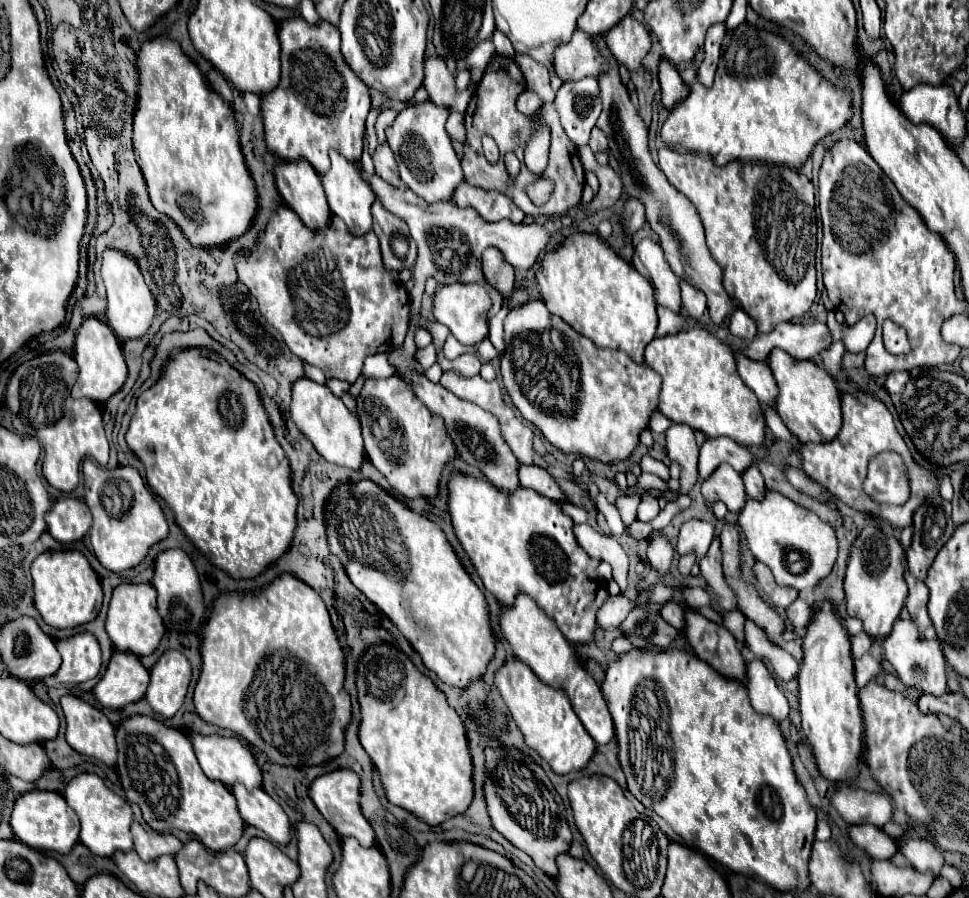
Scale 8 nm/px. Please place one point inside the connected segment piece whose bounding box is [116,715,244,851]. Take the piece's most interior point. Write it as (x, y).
(158, 770)

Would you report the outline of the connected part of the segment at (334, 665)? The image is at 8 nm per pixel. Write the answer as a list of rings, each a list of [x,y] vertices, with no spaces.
[[[284,573],[278,575],[272,583],[268,583],[264,589],[254,593],[222,593],[212,603],[212,613],[202,627],[202,645],[200,645],[200,657],[202,657],[202,673],[194,691],[194,705],[198,715],[216,727],[228,729],[240,737],[244,737],[250,745],[266,753],[274,763],[278,765],[292,765],[292,767],[310,767],[320,765],[328,759],[328,741],[338,741],[338,755],[344,751],[344,727],[350,721],[350,697],[344,691],[344,653],[336,639],[328,609],[320,595],[314,589],[308,589],[304,581],[298,581],[298,577]]]

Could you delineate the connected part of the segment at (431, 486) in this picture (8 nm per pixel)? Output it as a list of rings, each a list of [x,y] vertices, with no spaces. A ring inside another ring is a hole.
[[[394,375],[388,379],[366,379],[358,395],[356,415],[362,425],[366,457],[388,483],[408,499],[434,497],[442,465],[456,457],[456,447],[444,423],[432,417],[430,409],[418,401],[414,391]]]

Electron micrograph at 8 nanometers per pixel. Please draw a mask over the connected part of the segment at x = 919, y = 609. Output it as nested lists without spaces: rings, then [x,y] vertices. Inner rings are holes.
[[[910,573],[904,575],[906,577],[906,583],[908,583],[908,601],[906,601],[906,609],[910,611],[910,617],[912,621],[918,625],[920,633],[924,635],[928,627],[934,627],[932,621],[930,621],[930,615],[928,615],[928,609],[926,609],[926,601],[928,601],[928,595],[930,591],[926,589],[926,585],[922,581],[918,581],[916,577],[912,577]]]

